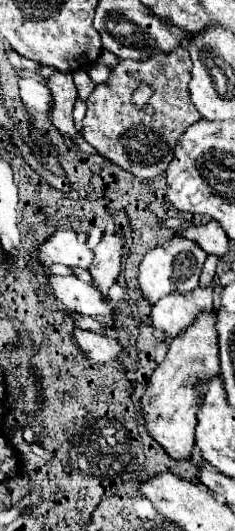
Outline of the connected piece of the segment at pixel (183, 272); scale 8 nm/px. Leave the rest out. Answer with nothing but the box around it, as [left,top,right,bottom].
[138,234,208,304]

